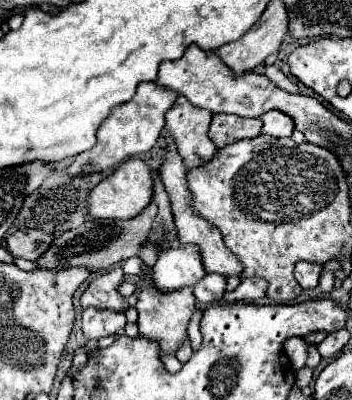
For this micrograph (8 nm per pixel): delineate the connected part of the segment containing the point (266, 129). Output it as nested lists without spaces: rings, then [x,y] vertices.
[[[267,111],[261,115],[261,121],[263,121],[263,131],[265,135],[271,135],[271,137],[291,137],[293,129],[295,129],[295,123],[289,115],[285,115],[283,111]]]

